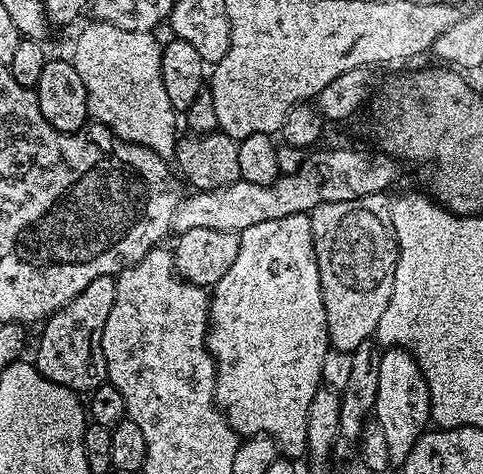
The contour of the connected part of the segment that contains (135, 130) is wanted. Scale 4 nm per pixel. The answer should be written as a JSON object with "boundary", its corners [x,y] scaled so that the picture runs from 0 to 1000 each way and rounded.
{"boundary":[[[193,49],[161,78],[149,135],[174,167],[184,245],[222,264],[240,289],[271,306],[306,310],[337,335],[362,329],[373,295],[360,257],[364,232],[348,209],[335,165],[335,108],[317,68],[261,65],[238,53]]]}

